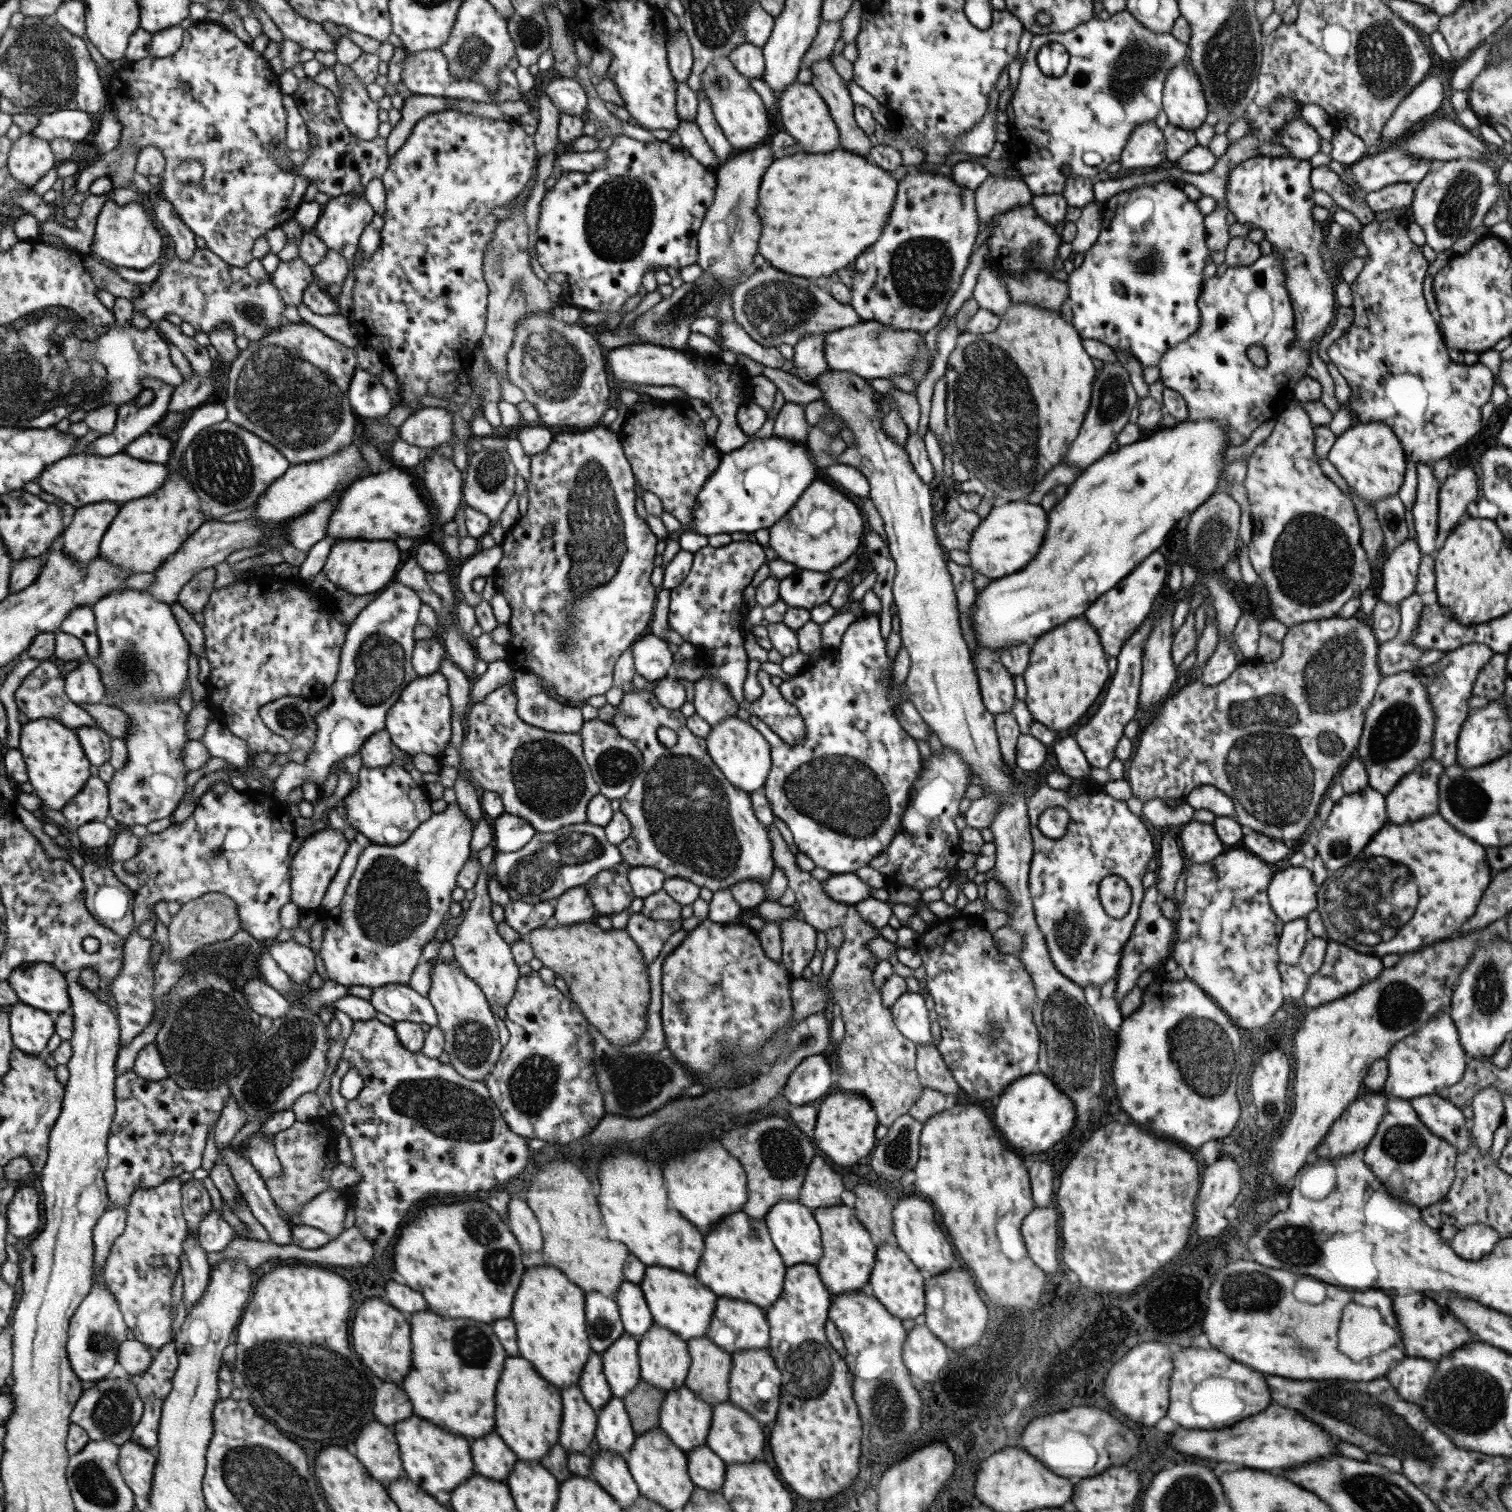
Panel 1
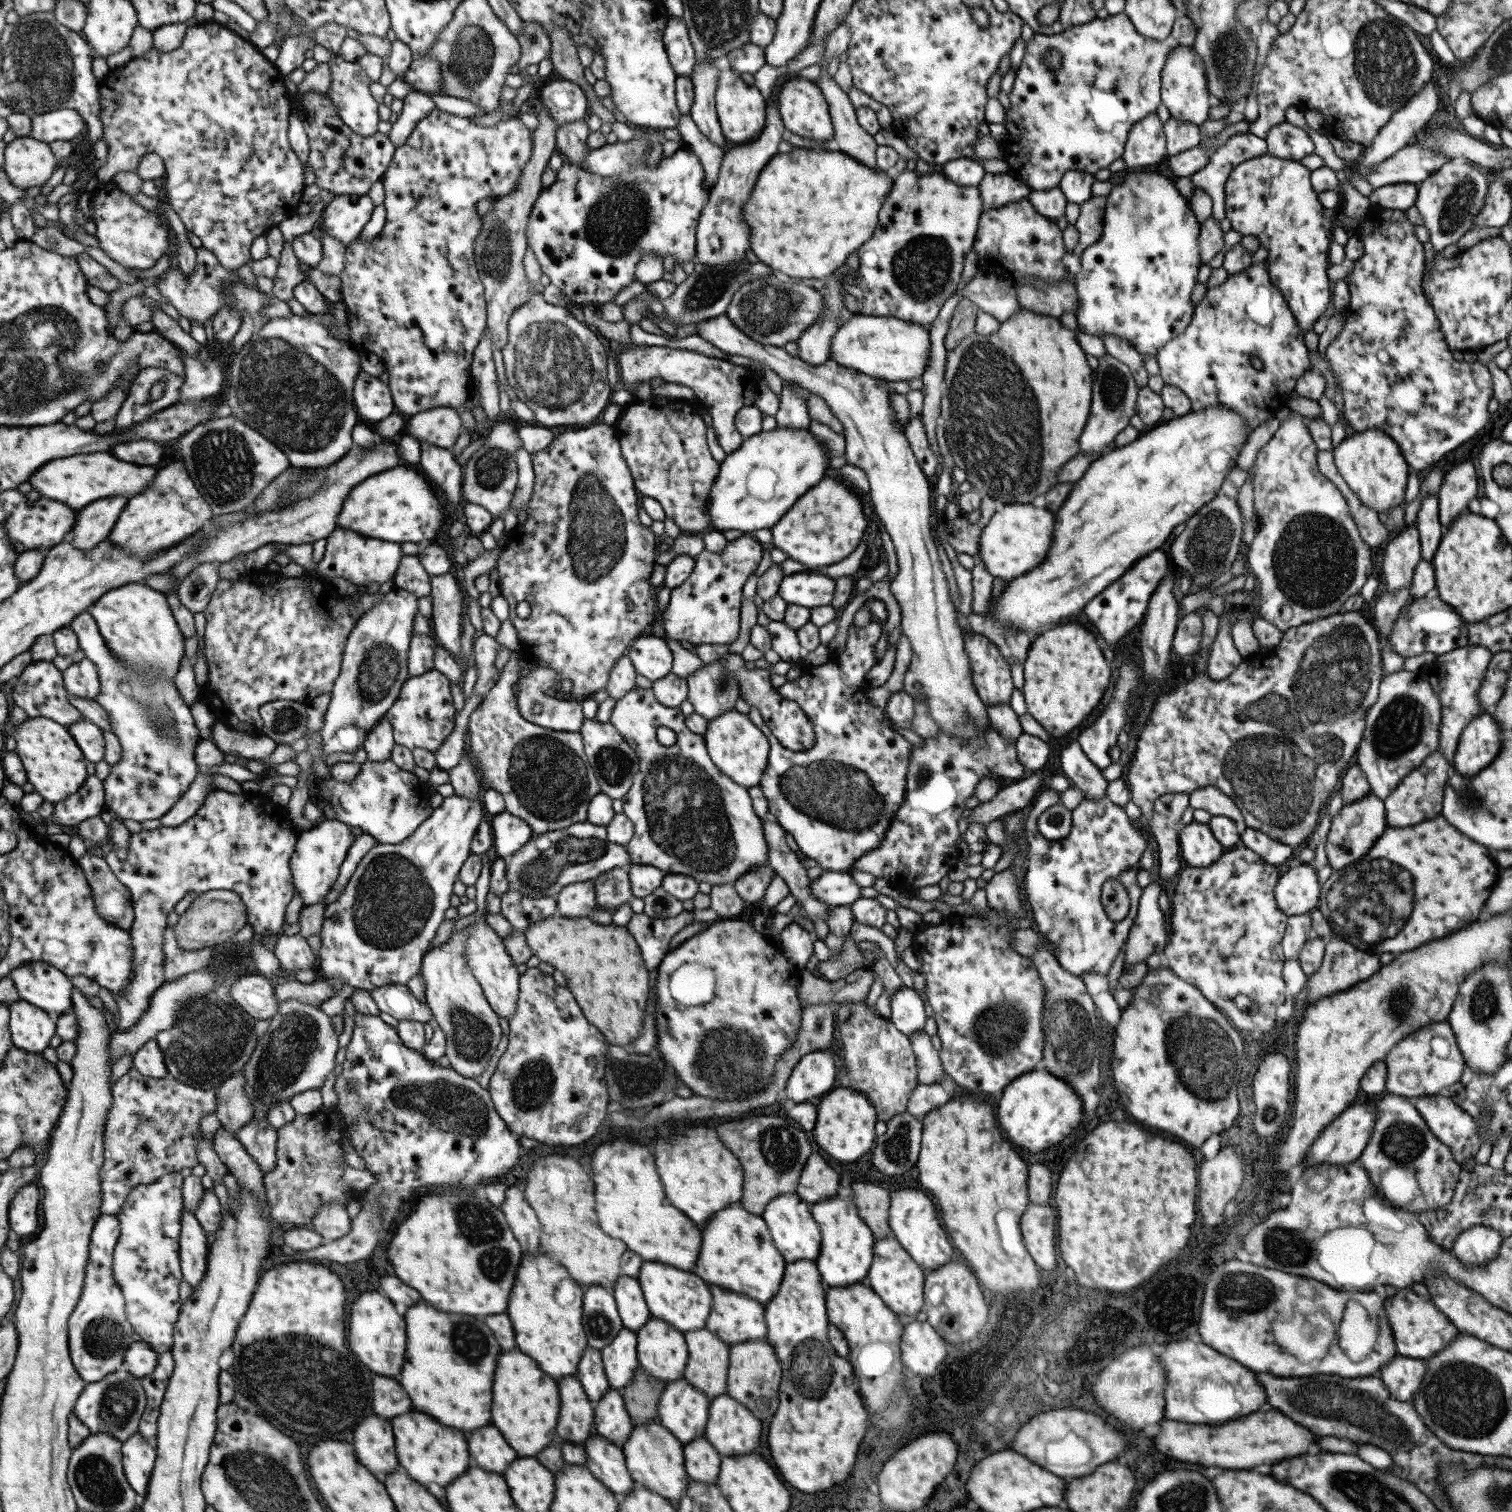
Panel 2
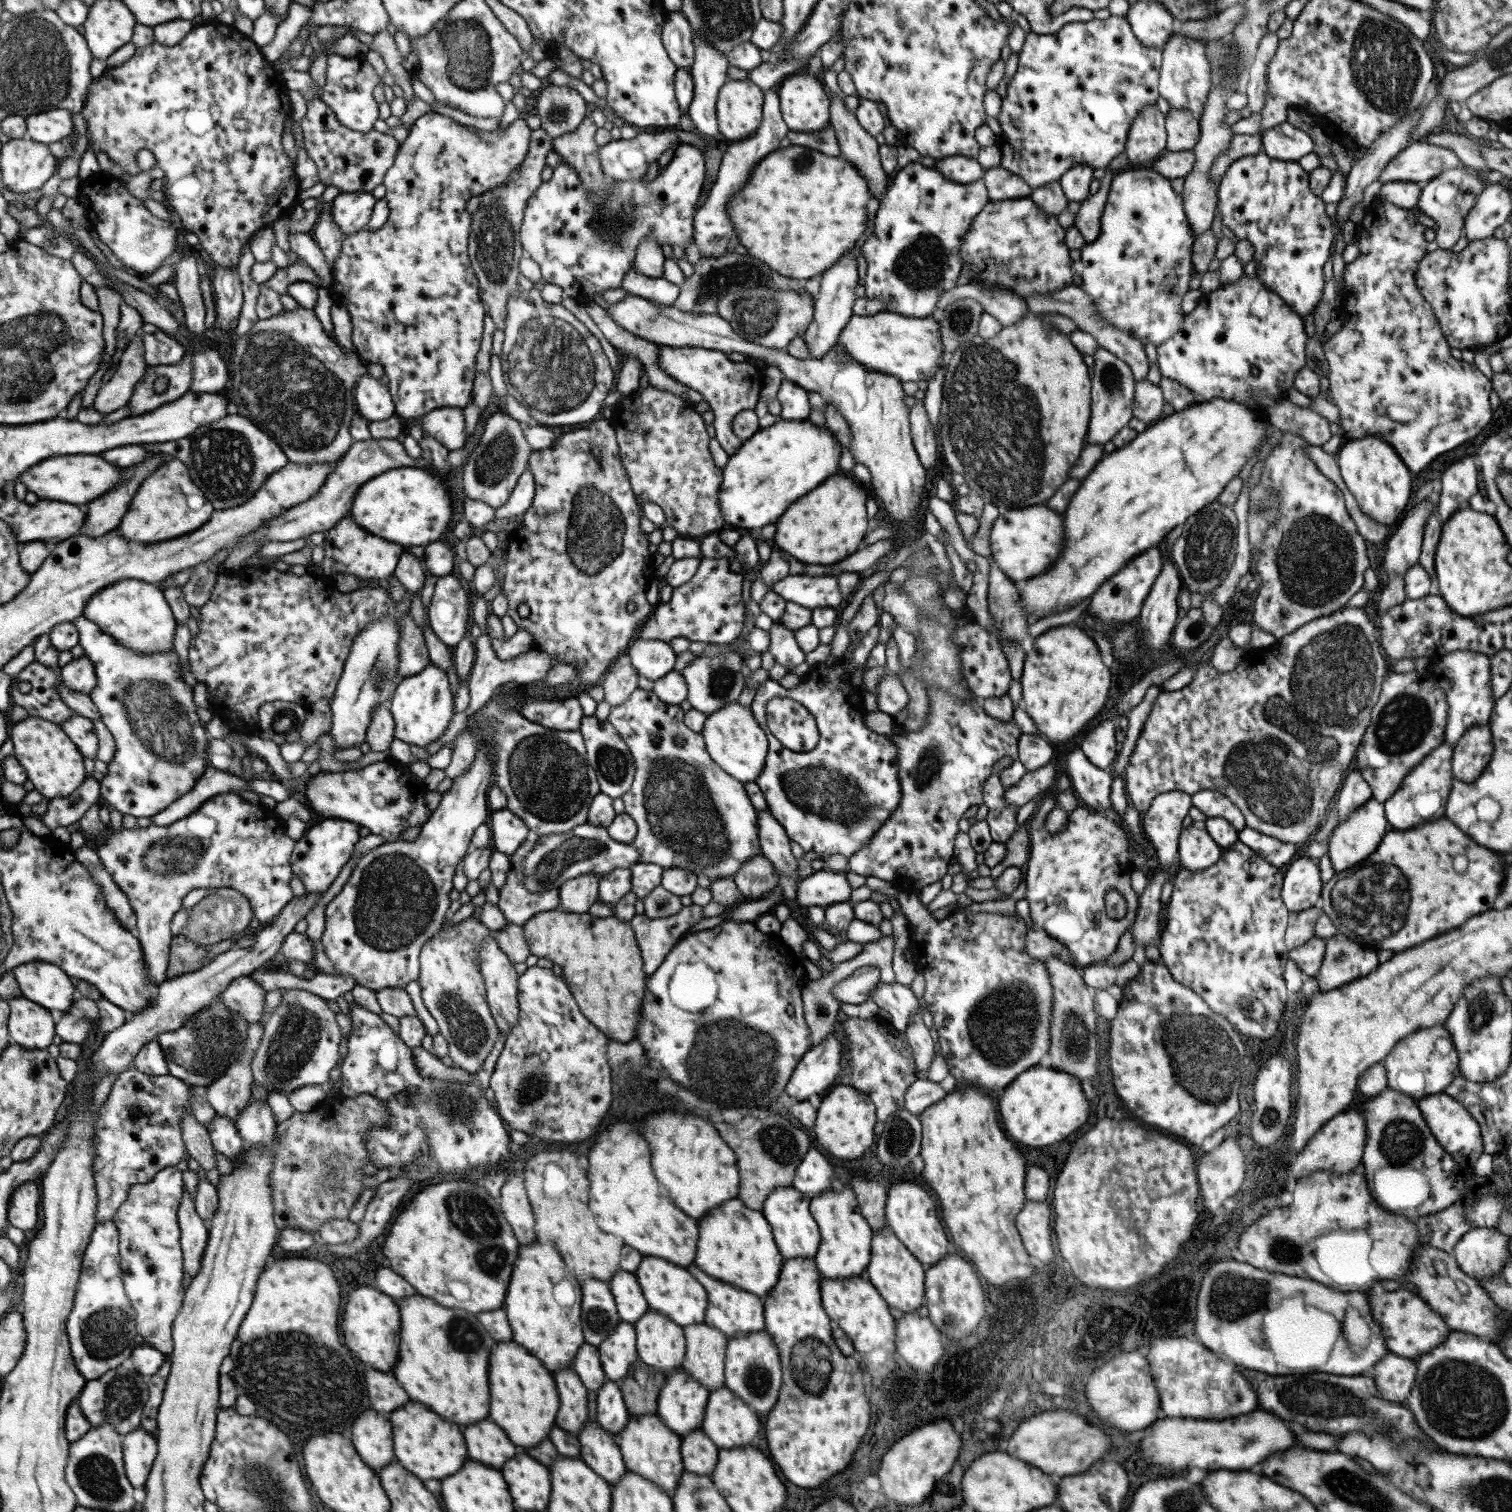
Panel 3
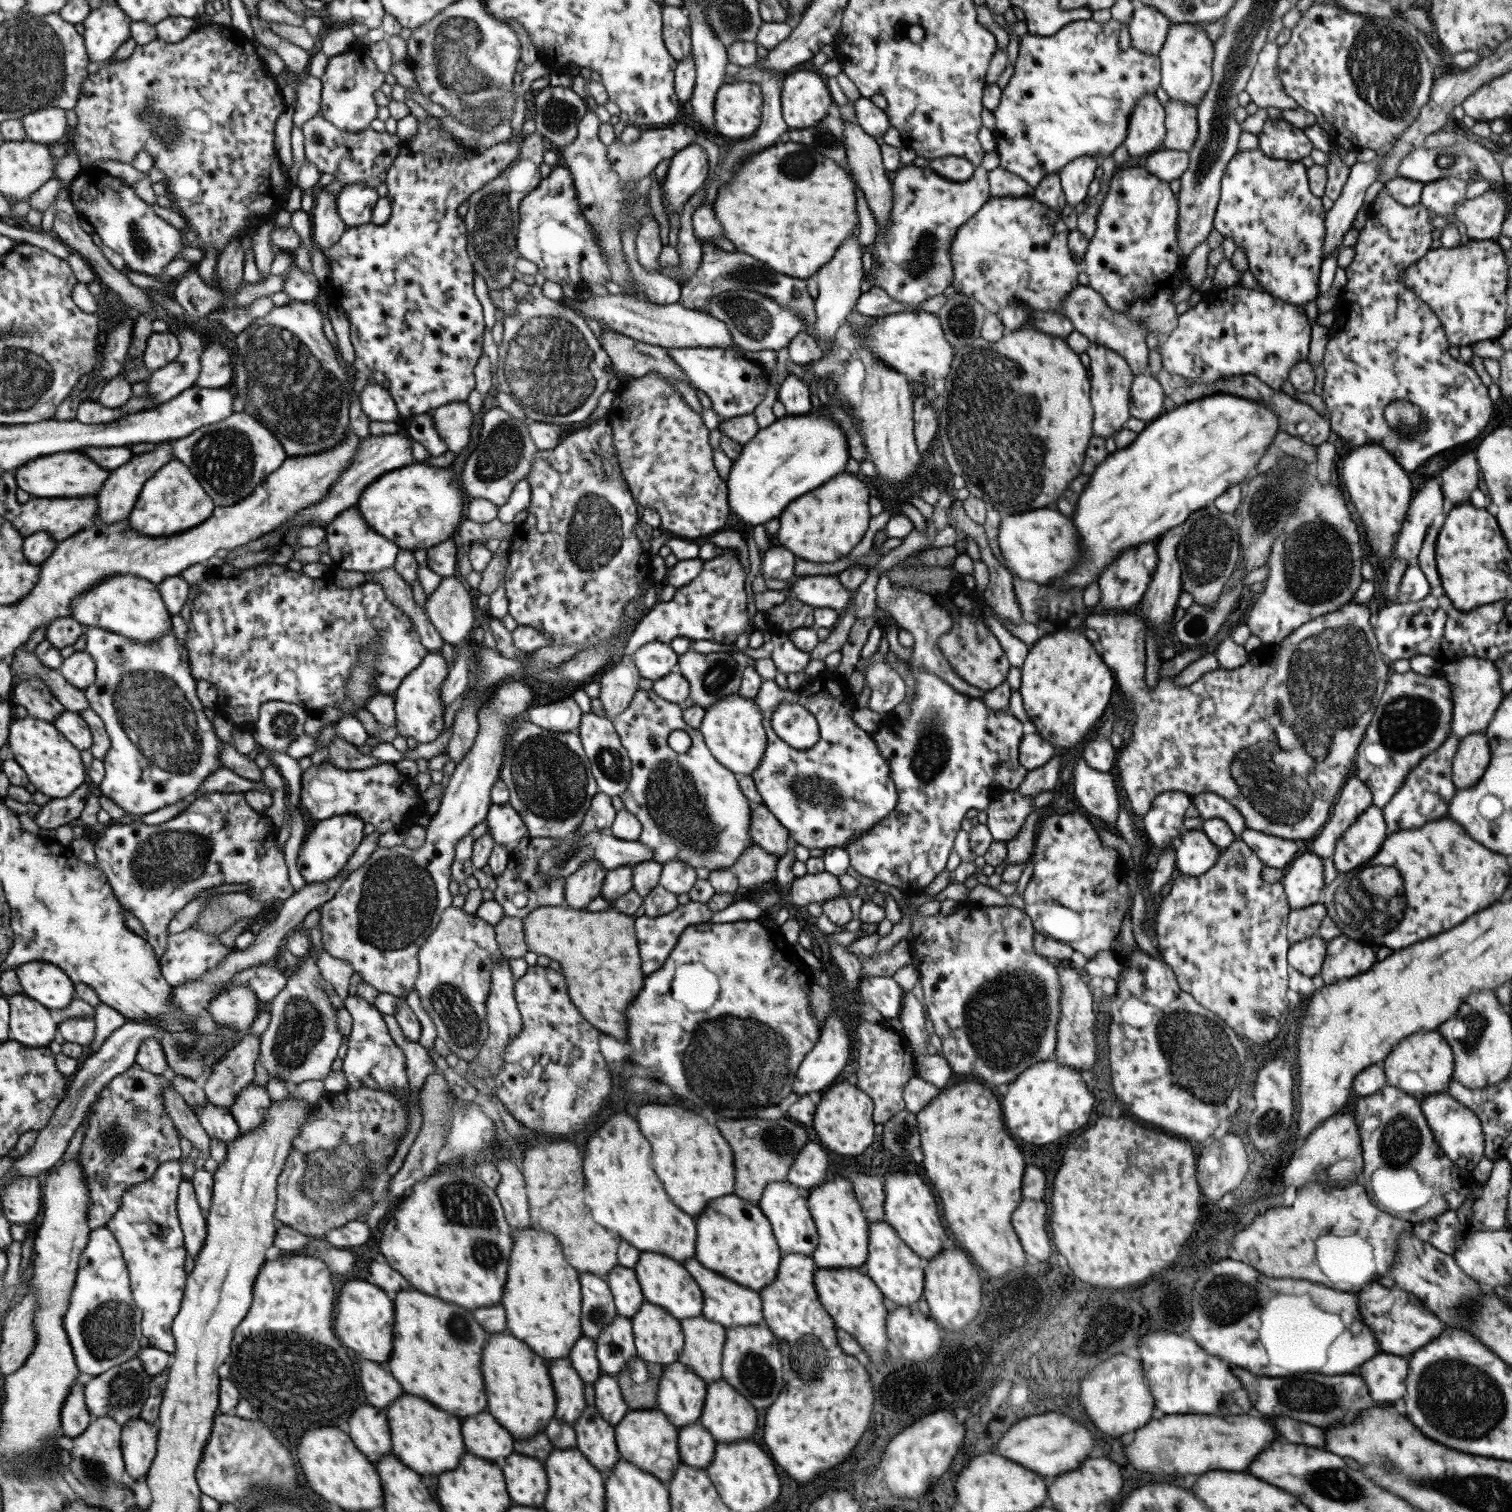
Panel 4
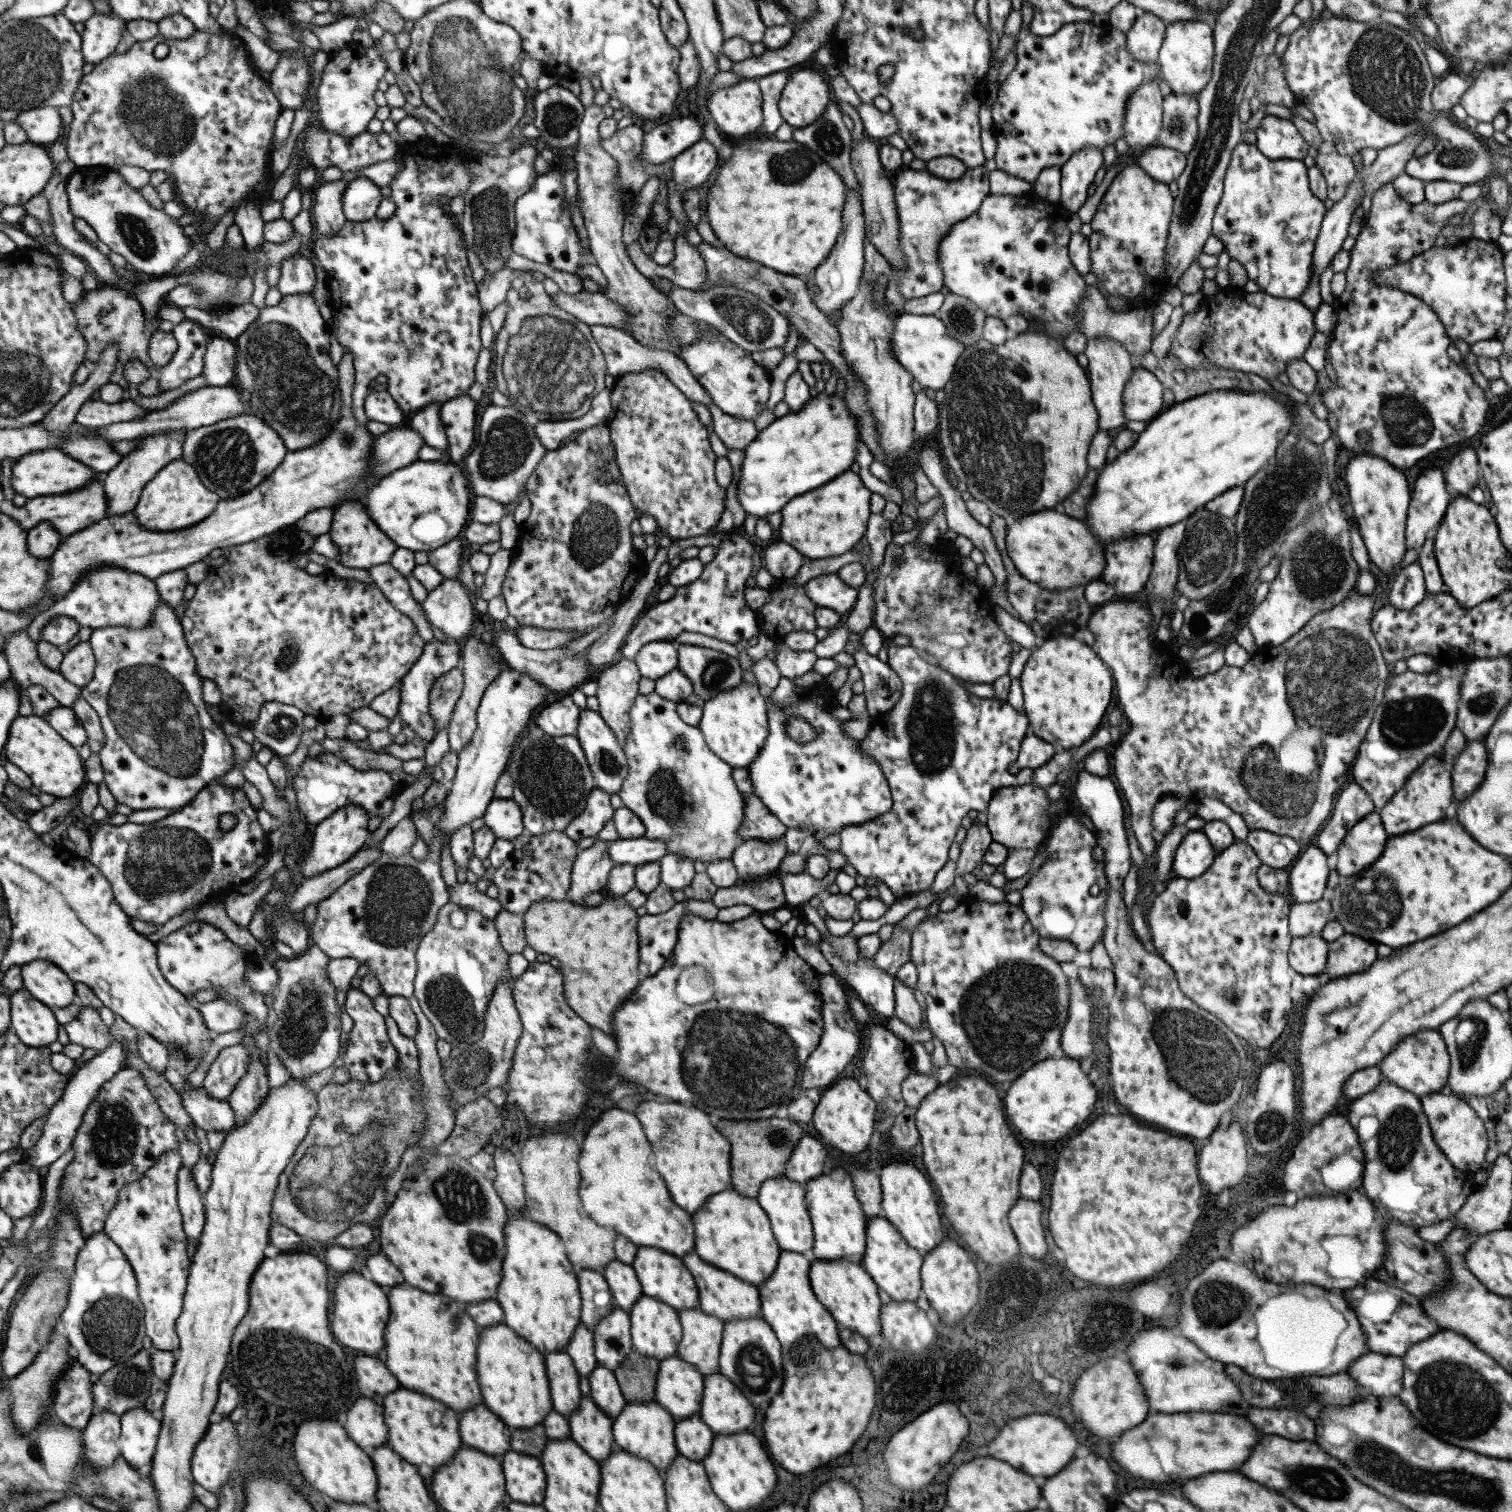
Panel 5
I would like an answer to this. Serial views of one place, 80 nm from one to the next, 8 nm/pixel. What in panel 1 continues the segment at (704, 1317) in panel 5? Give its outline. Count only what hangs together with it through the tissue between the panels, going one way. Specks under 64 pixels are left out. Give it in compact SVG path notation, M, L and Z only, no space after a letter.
M706 1335L691 1337L686 1342L686 1349L690 1363L683 1385L711 1408L727 1401L732 1365L730 1354L711 1342Z

